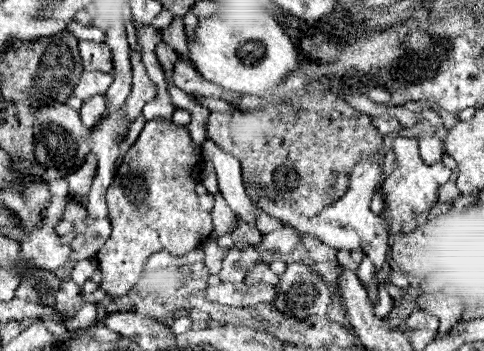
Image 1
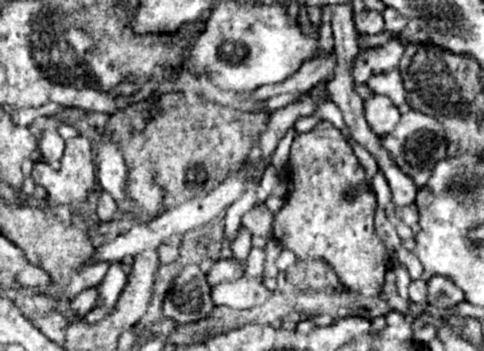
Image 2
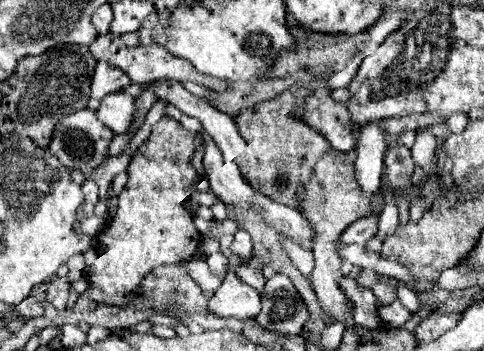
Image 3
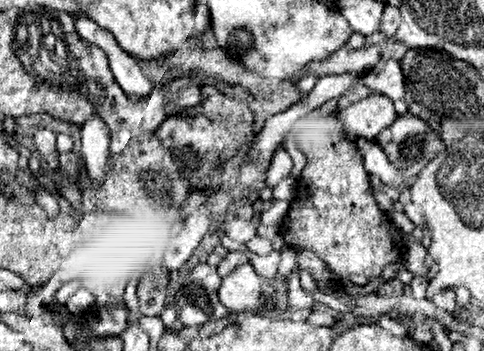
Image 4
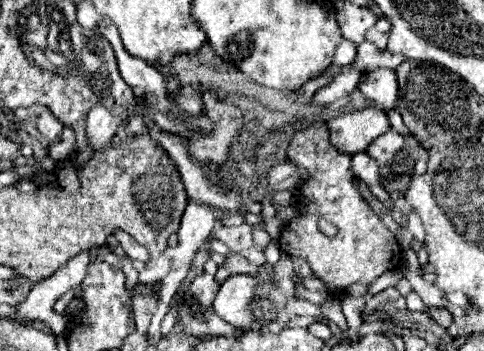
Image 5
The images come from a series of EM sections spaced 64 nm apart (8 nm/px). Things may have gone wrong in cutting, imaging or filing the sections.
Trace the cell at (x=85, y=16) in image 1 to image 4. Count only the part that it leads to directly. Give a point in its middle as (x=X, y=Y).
(x=391, y=20)

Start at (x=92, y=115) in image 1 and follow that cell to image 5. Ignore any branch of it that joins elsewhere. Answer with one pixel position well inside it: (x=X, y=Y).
(x=350, y=134)

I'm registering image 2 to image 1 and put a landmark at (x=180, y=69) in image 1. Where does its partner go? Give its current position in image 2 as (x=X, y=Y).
(x=303, y=69)

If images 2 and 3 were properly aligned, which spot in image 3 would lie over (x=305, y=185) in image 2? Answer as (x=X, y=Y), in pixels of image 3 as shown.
(x=187, y=179)

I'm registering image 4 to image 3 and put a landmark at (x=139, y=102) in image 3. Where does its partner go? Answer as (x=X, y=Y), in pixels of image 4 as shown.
(x=358, y=100)

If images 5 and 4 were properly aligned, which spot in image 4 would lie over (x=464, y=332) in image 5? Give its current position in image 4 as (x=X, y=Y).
(x=469, y=324)

